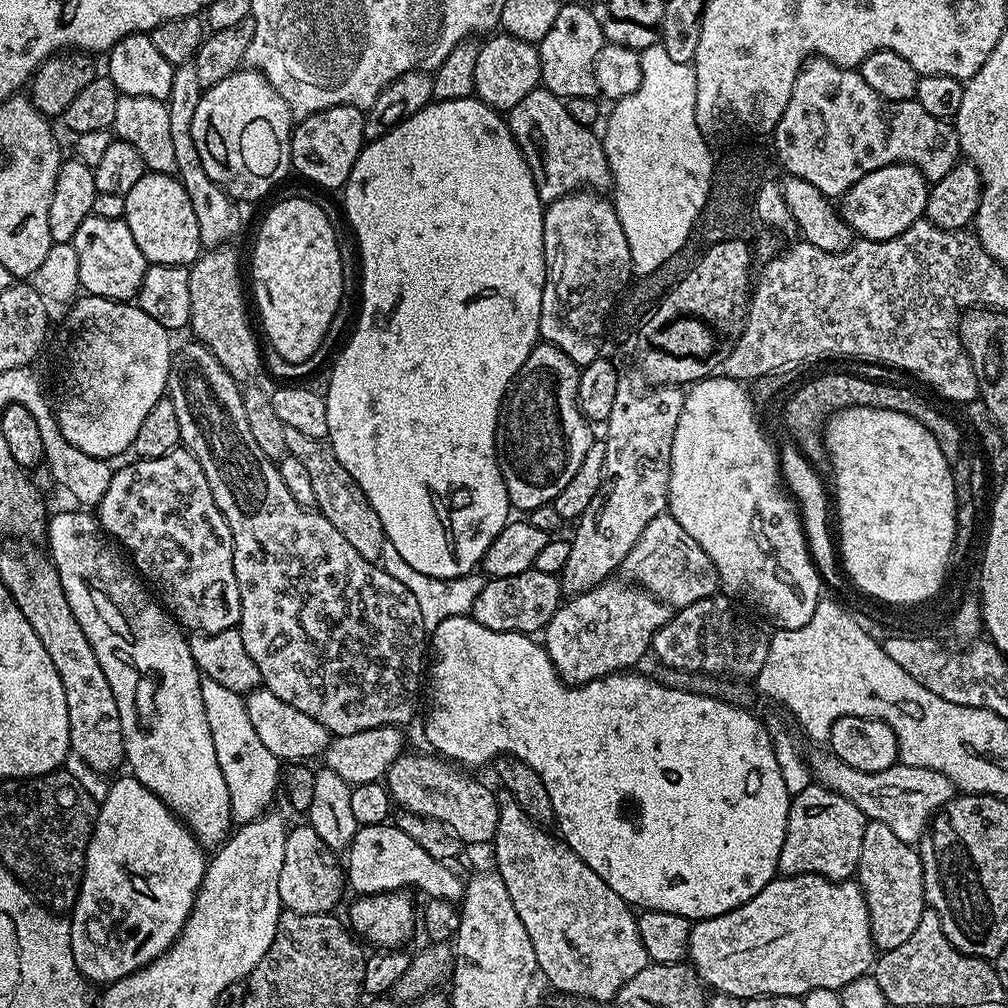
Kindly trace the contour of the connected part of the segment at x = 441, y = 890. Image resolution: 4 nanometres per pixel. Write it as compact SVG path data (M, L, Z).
M394 822L382 824L361 824L356 829L352 846L346 853L347 867L356 871L356 888L361 897L374 896L383 892L399 892L417 888L425 892L424 896L434 899L446 899L456 902L464 895L465 881L459 880L448 869L443 860L436 860L406 830L402 830Z

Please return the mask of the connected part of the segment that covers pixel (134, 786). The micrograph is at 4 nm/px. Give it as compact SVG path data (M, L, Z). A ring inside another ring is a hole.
M131 774L119 776L115 777L117 780L109 786L108 793L105 794L104 800L102 796L96 809L96 824L92 828L92 837L86 850L86 862L84 863L84 873L80 879L78 898L70 913L70 946L76 968L84 975L85 980L93 985L100 984L99 986L113 984L134 974L138 969L144 968L151 960L157 960L180 937L180 932L184 929L184 923L188 920L190 910L196 901L198 890L202 886L206 867L205 849L197 843L192 833L188 831L188 827L184 825L184 821L171 808L166 807L153 792L146 790L146 786L142 786L142 782L138 782L136 776Z

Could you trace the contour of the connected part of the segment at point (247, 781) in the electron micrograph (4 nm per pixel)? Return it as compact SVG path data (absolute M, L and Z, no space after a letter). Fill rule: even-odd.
M204 678L201 679L202 686L202 706L206 706L206 722L210 722L210 738L214 738L214 754L218 754L218 766L222 766L222 778L226 778L226 790L230 792L230 810L232 811L233 821L237 825L248 824L252 820L257 820L258 817L269 811L272 798L278 794L278 785L282 780L282 762L274 754L270 754L270 750L266 750L266 746L262 746L262 742L258 739L258 734L254 731L254 726L250 723L250 714L246 714L246 706L244 705L244 696L234 690L226 690L226 686L221 686L220 683Z

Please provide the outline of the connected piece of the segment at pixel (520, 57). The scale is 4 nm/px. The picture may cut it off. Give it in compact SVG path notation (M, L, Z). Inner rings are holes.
M500 32L482 42L474 71L475 96L499 112L509 112L526 94L540 84L541 62L539 49L528 42Z

